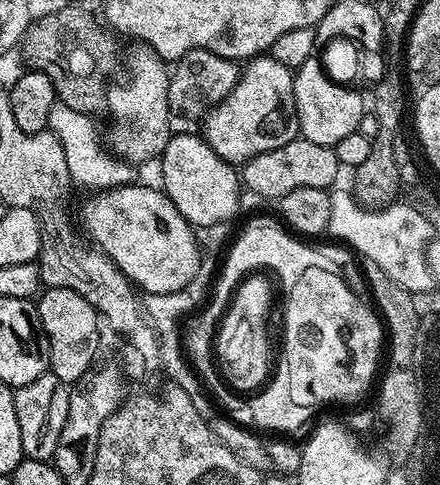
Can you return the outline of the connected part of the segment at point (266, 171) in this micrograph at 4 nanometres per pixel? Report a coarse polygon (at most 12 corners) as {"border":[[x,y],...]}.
{"border":[[297,136],[244,162],[260,197],[294,187],[331,190],[342,166],[333,146]]}

